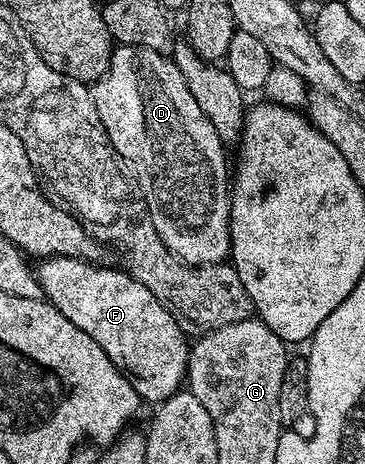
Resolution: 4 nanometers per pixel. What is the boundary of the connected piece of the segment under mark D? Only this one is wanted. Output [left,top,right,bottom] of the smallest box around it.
[91,46,232,267]

